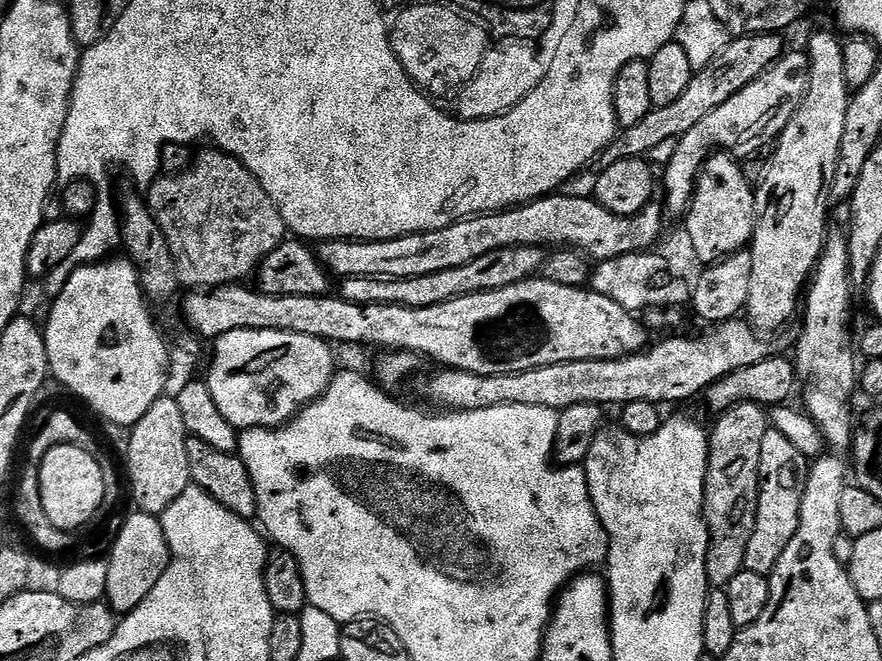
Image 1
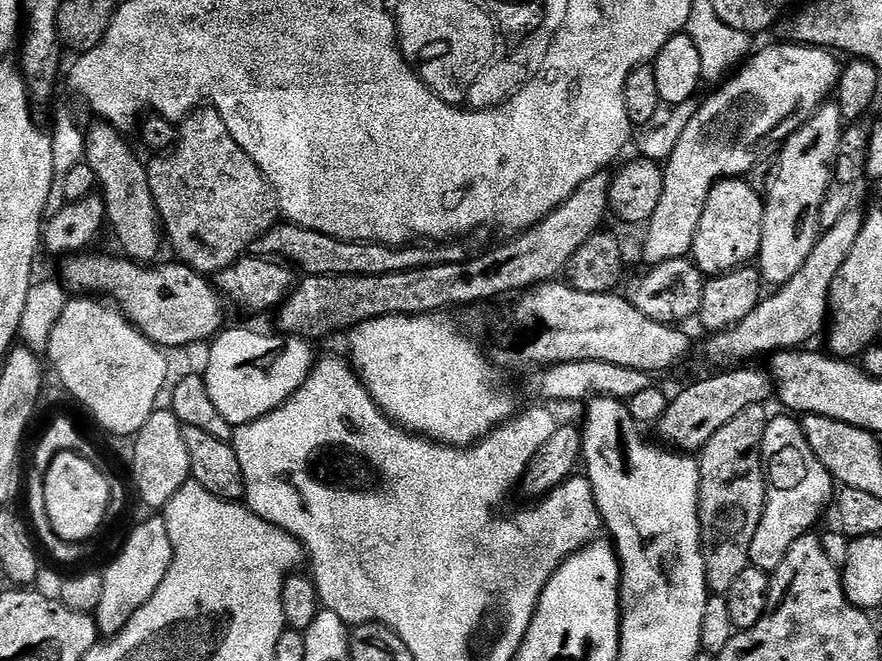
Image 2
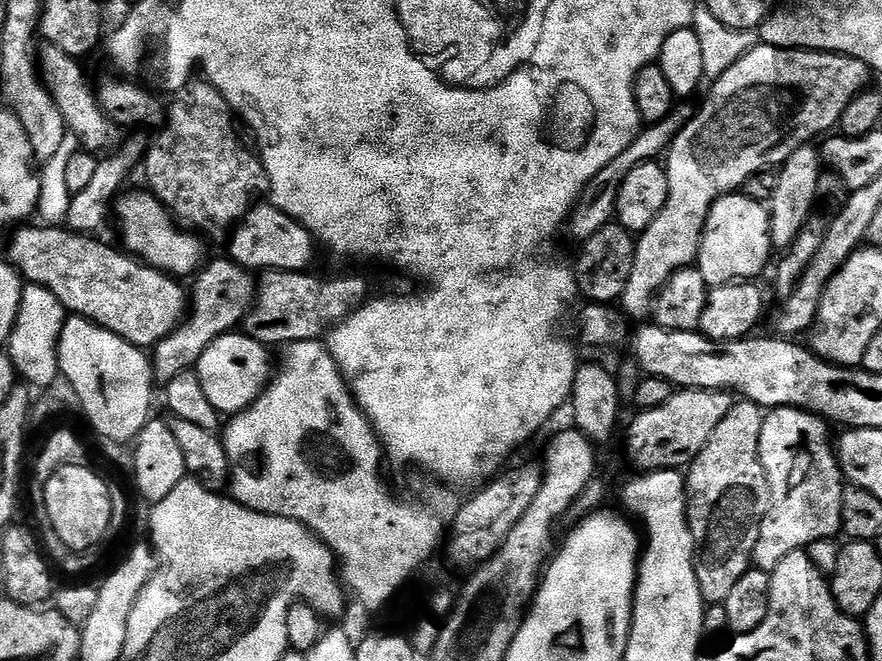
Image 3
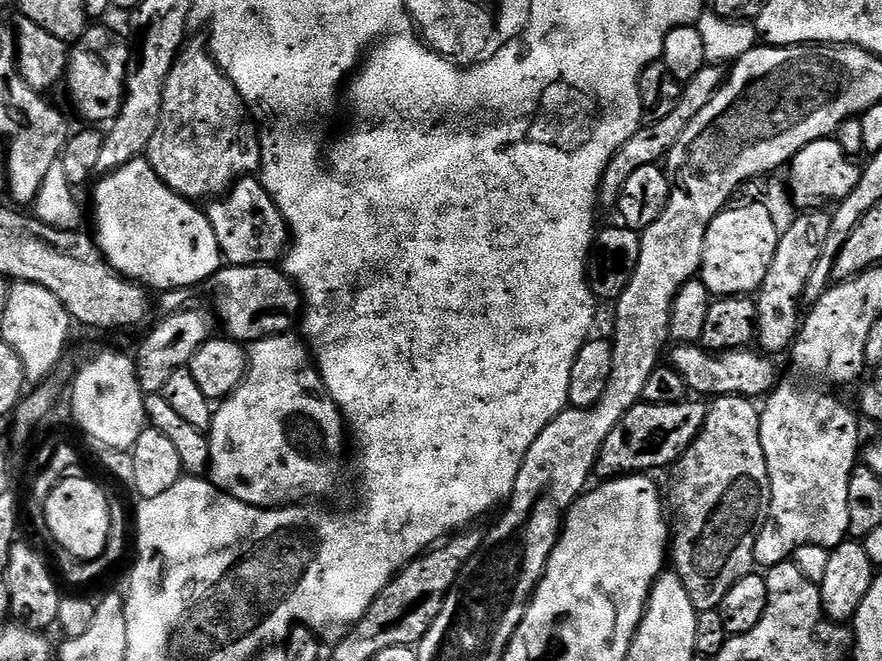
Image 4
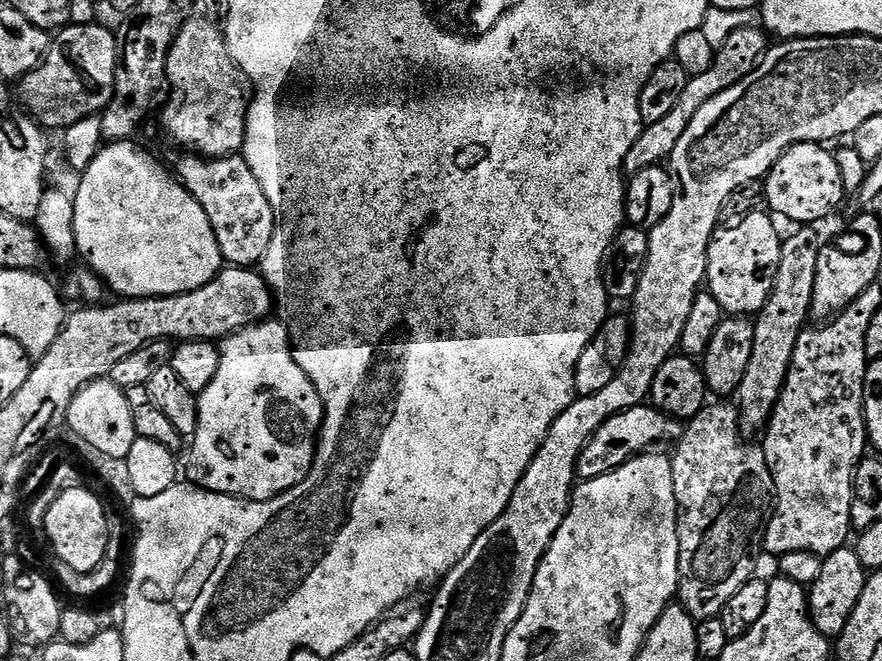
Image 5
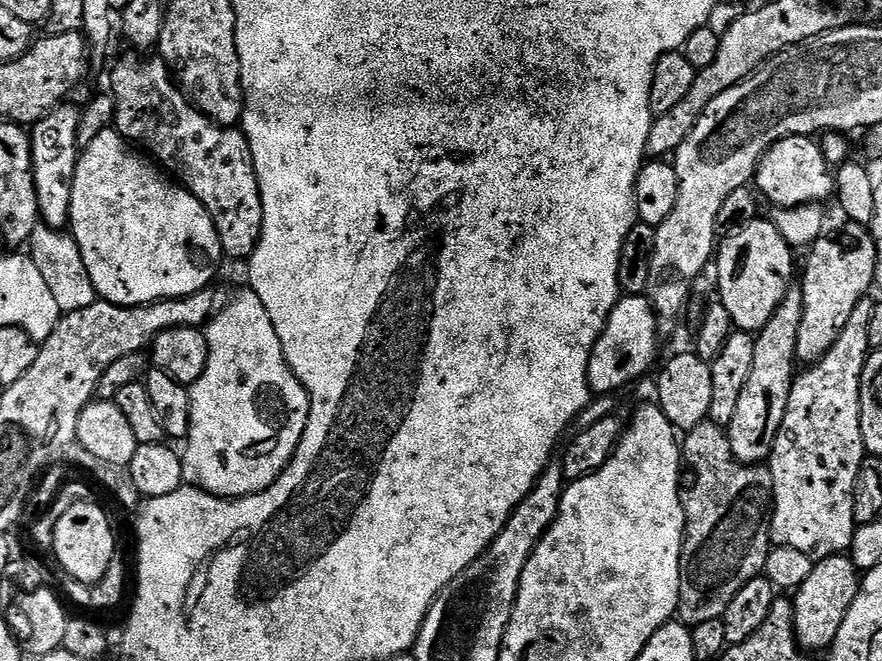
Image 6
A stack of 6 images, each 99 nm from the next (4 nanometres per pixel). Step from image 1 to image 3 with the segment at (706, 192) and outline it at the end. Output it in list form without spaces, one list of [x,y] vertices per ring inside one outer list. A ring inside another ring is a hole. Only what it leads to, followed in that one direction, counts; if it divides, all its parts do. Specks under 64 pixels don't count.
[[[744,194],[720,197],[708,212],[694,266],[702,278],[706,278],[709,288],[751,281],[774,255],[769,209],[748,196],[740,195]]]

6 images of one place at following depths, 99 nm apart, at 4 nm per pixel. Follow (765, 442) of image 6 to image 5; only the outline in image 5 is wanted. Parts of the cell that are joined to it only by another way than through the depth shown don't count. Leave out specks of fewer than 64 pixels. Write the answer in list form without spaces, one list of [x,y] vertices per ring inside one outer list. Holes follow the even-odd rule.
[[[800,226],[792,231],[796,232],[789,236],[787,233],[780,245],[780,265],[774,290],[766,306],[762,306],[762,310],[754,317],[754,351],[750,354],[750,366],[746,366],[746,378],[742,378],[738,393],[740,431],[748,438],[755,437],[752,436],[755,432],[760,434],[767,429],[788,377],[790,362],[794,358],[794,346],[798,346],[798,338],[806,331],[810,320],[814,273],[818,271],[822,239],[812,226]]]

